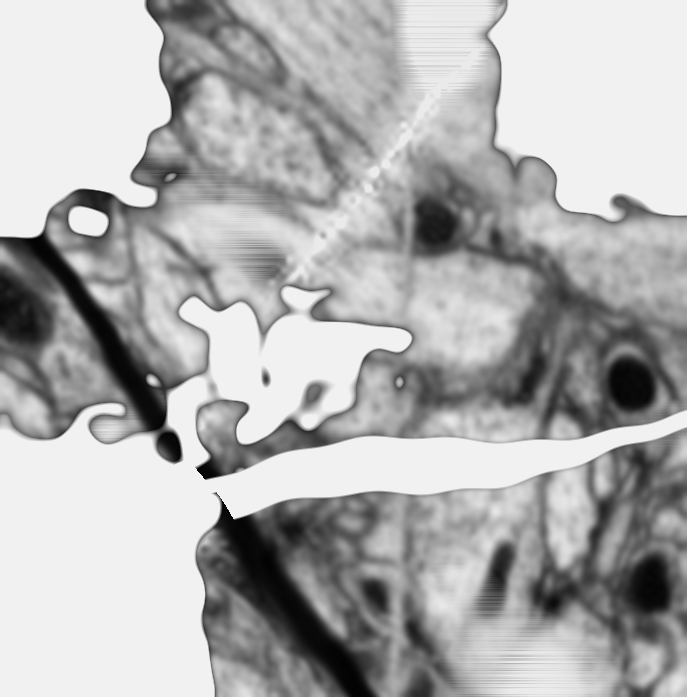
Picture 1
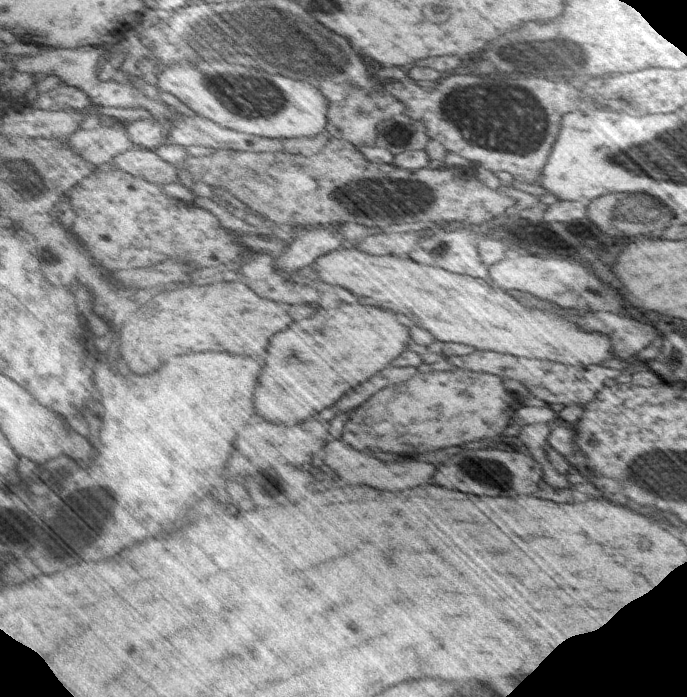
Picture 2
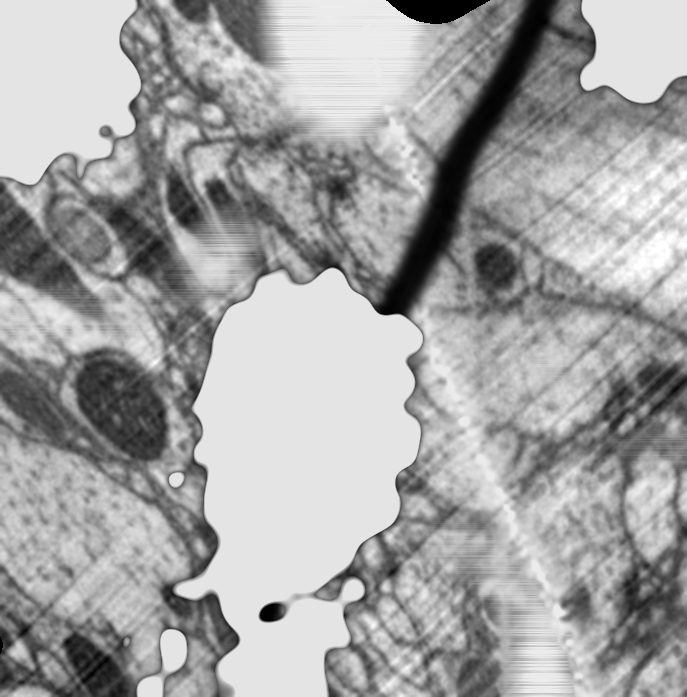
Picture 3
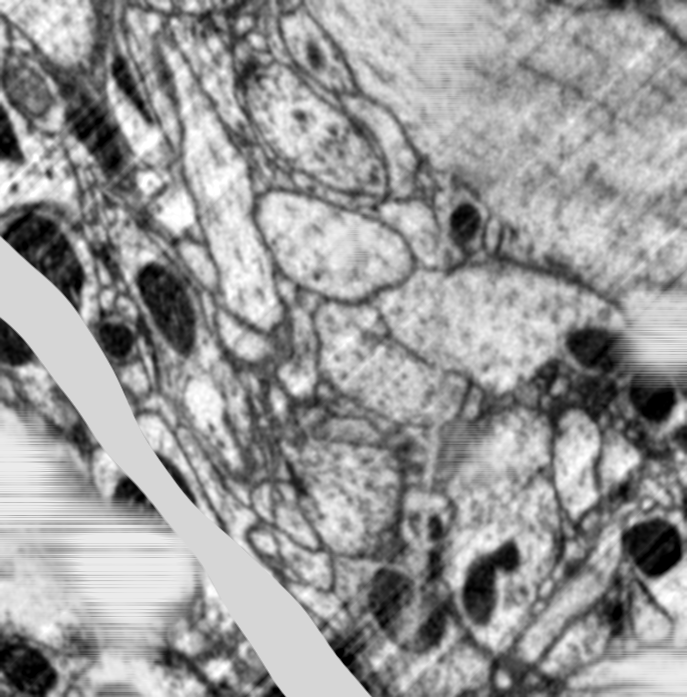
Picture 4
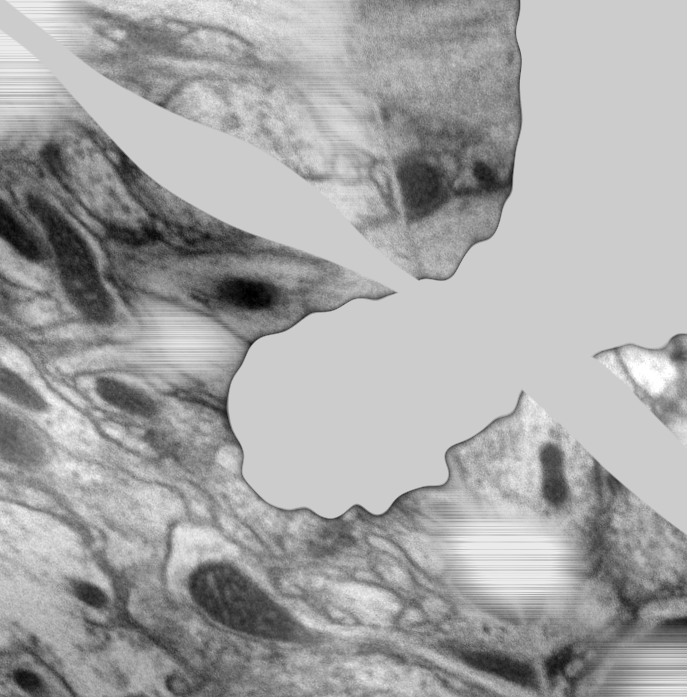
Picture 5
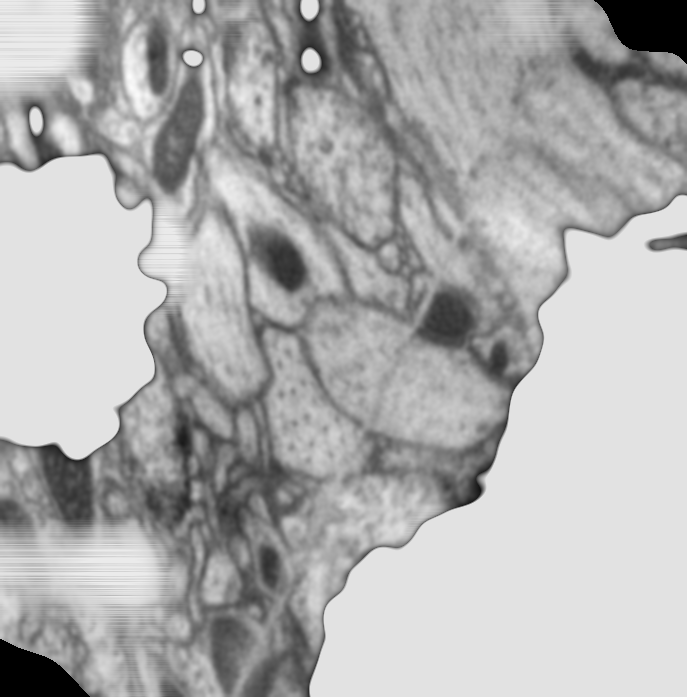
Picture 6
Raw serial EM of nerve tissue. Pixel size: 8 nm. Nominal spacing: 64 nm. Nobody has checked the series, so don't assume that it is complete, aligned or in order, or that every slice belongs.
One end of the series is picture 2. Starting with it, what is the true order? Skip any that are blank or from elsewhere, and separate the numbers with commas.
2, 4, 3, 1, 5, 6

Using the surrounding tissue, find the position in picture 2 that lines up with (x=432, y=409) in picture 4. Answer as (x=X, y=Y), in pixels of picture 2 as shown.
(x=143, y=326)

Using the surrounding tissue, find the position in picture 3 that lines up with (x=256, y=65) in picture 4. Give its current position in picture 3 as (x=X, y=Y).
(x=340, y=184)

